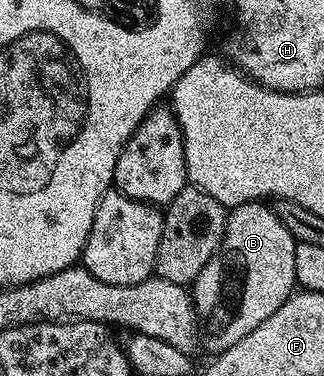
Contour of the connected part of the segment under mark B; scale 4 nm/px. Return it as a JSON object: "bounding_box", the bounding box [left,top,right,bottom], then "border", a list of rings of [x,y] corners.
{"bounding_box":[191,200,297,353],"border":[[[252,200],[228,213],[221,245],[191,285],[193,308],[203,322],[204,347],[219,353],[235,346],[289,300],[297,288],[296,245],[268,203]]]}

